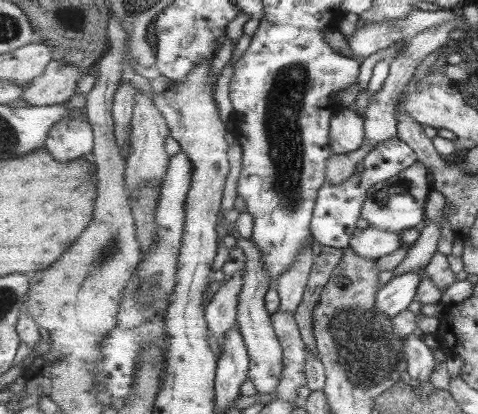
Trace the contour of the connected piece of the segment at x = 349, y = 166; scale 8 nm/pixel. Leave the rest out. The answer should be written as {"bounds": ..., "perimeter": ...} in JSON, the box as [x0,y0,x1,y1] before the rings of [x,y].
{"bounds":[327,141,374,185],"perimeter":[[[366,141],[364,145],[358,149],[358,151],[351,151],[344,155],[336,155],[333,153],[330,156],[328,167],[327,167],[327,181],[334,185],[340,185],[347,179],[350,179],[356,171],[358,166],[362,165],[366,156],[374,149],[373,145],[370,145]]]}

